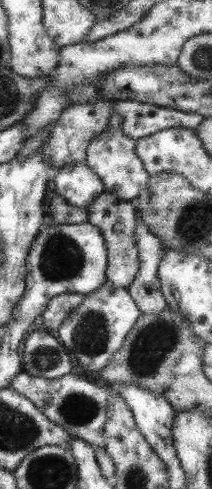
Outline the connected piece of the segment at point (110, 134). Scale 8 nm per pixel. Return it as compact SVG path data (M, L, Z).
M107 128L96 135L87 145L86 164L100 177L106 191L119 196L121 200L134 199L148 188L151 175L146 172L143 162L135 151L136 141L126 136L122 129Z

